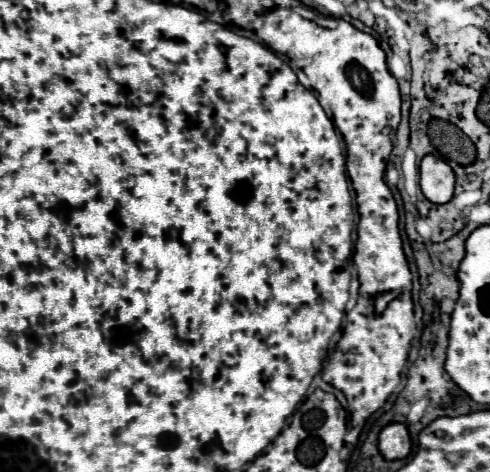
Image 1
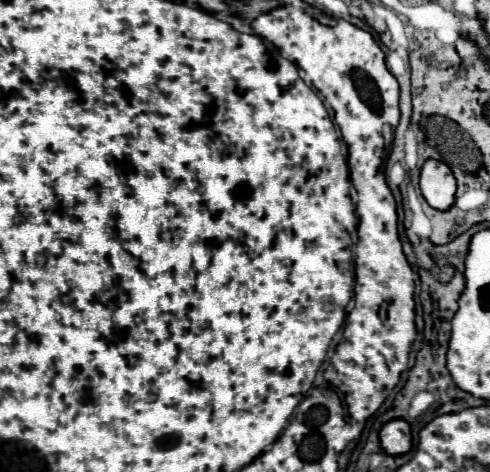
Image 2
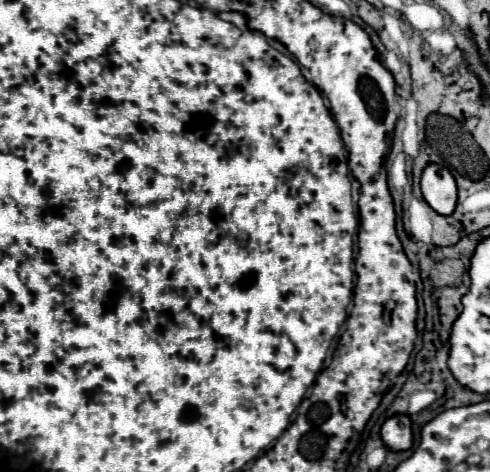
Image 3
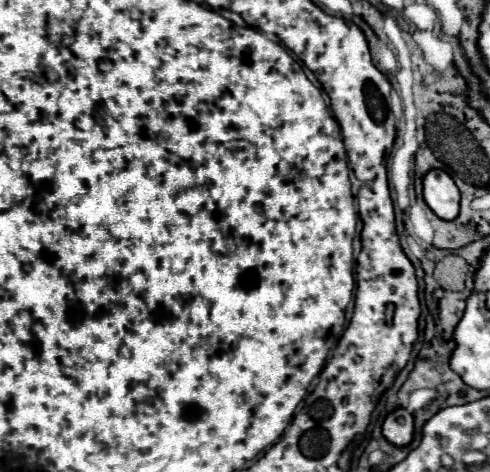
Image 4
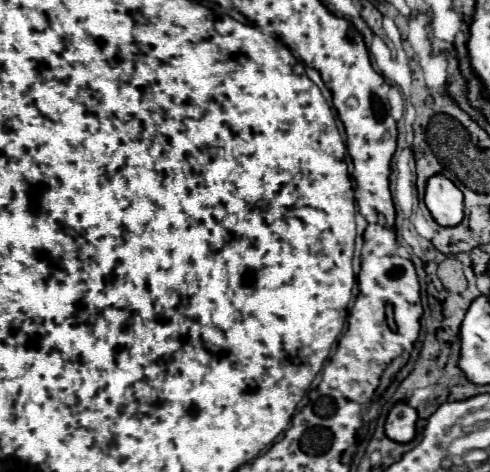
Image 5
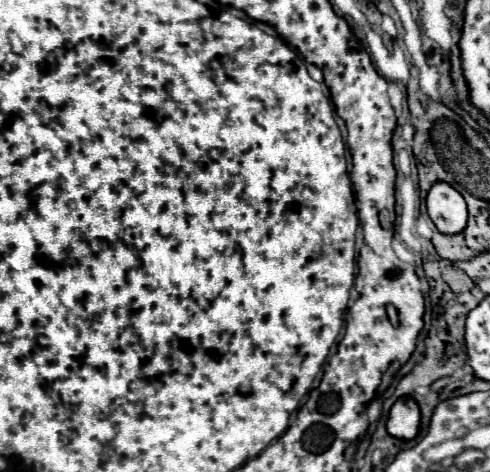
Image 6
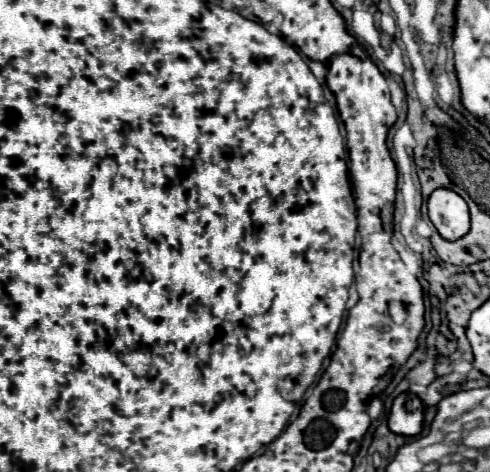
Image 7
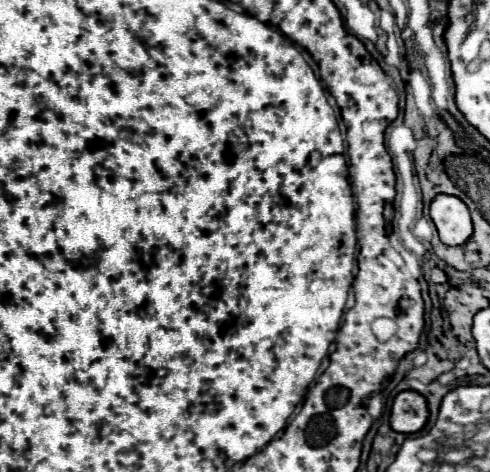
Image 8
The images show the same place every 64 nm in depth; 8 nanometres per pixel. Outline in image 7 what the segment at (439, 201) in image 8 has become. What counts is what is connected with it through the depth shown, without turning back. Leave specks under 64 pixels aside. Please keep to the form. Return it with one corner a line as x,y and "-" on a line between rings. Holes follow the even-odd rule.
438,188
428,198
428,216
444,240
458,240
470,230
470,212
456,192

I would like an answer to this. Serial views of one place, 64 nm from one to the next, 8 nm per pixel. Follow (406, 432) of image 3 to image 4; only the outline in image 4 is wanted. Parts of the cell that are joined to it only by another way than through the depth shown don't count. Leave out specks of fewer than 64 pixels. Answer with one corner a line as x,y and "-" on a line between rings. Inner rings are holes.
396,408
388,414
382,426
382,434
396,446
406,446
414,434
414,416
406,408

